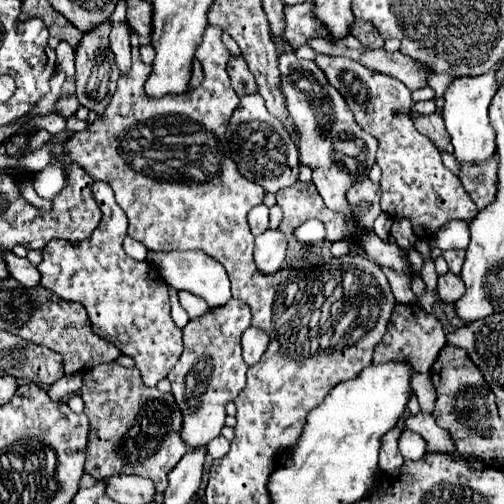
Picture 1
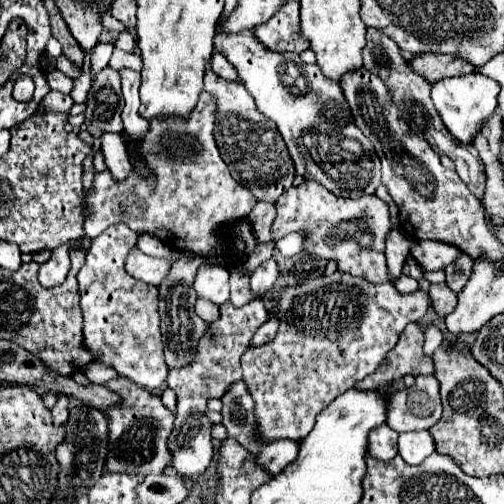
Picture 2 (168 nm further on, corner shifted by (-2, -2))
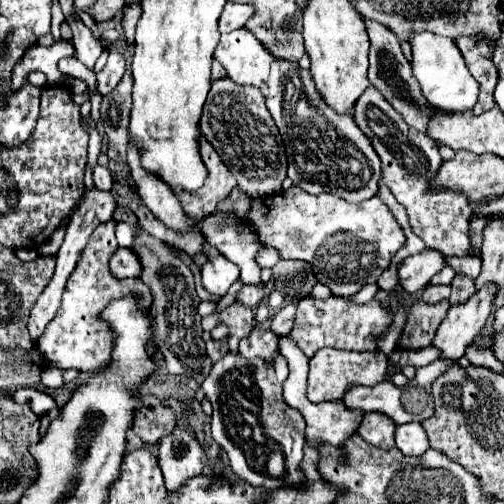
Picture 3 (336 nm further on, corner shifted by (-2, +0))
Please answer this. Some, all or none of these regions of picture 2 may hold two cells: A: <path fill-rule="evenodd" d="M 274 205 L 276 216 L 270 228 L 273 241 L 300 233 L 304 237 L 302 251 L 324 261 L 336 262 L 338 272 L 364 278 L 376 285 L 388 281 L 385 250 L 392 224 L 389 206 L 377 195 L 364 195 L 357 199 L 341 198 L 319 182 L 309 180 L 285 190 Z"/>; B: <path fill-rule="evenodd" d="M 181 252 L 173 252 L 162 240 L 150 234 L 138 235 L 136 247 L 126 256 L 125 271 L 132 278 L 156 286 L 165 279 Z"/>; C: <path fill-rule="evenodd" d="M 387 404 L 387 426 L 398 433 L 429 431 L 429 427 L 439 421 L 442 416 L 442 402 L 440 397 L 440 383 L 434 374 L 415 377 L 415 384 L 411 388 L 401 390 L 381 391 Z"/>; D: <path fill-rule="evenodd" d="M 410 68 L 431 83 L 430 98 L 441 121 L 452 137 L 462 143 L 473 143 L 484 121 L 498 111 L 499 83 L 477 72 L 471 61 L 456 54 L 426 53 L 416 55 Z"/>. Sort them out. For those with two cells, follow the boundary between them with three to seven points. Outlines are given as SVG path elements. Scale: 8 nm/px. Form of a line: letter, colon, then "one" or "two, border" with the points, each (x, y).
A: one
B: two, border (135, 247), (151, 256), (171, 256), (173, 252)
C: one
D: two, border (477, 72), (441, 77), (431, 84)

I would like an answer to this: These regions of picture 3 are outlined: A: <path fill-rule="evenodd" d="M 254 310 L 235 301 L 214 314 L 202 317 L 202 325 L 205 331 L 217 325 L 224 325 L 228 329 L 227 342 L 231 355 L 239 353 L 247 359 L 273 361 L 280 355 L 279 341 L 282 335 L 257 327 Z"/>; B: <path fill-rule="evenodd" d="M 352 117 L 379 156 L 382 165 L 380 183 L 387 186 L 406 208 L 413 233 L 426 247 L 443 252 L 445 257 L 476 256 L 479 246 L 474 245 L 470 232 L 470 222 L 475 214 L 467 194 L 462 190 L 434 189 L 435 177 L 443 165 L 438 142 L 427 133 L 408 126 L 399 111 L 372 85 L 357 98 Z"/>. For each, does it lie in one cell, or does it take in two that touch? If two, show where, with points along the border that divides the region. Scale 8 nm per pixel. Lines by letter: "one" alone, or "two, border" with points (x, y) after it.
A: two, border (257, 327), (238, 344), (238, 352)
B: one

